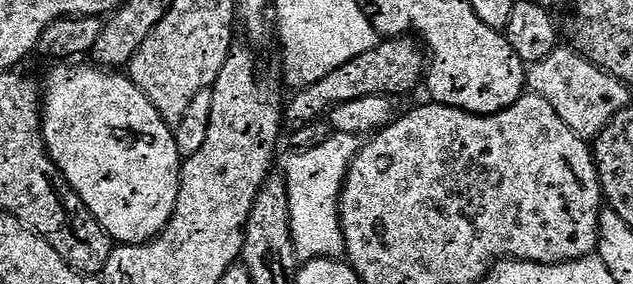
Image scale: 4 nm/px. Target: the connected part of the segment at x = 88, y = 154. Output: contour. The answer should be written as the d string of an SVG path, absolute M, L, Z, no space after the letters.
M61 62L58 68L49 72L41 122L45 151L57 163L65 181L85 203L90 214L118 245L148 244L168 226L179 198L183 157L177 149L174 129L128 75L121 73L120 76L117 73L120 71L81 63L85 62L74 63L77 64L74 68L68 68L65 65L68 63Z

